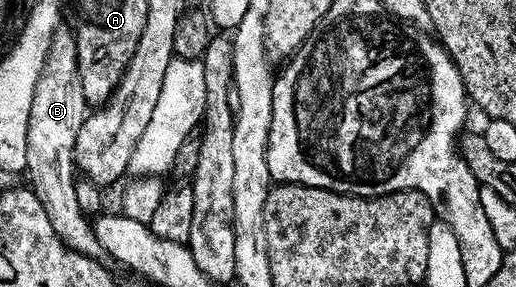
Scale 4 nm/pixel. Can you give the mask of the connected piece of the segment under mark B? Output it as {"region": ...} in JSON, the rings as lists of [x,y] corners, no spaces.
{"region":[[[60,24],[53,32],[50,41],[49,54],[46,56],[45,65],[37,78],[36,87],[33,88],[33,99],[29,108],[29,121],[26,129],[26,175],[29,176],[28,185],[42,202],[49,224],[54,232],[69,250],[81,252],[96,262],[108,263],[110,258],[101,242],[97,239],[96,232],[90,219],[79,207],[75,184],[77,170],[74,165],[76,138],[81,130],[81,125],[89,113],[89,104],[82,91],[81,76],[77,68],[77,48],[74,29],[67,24]]]}

